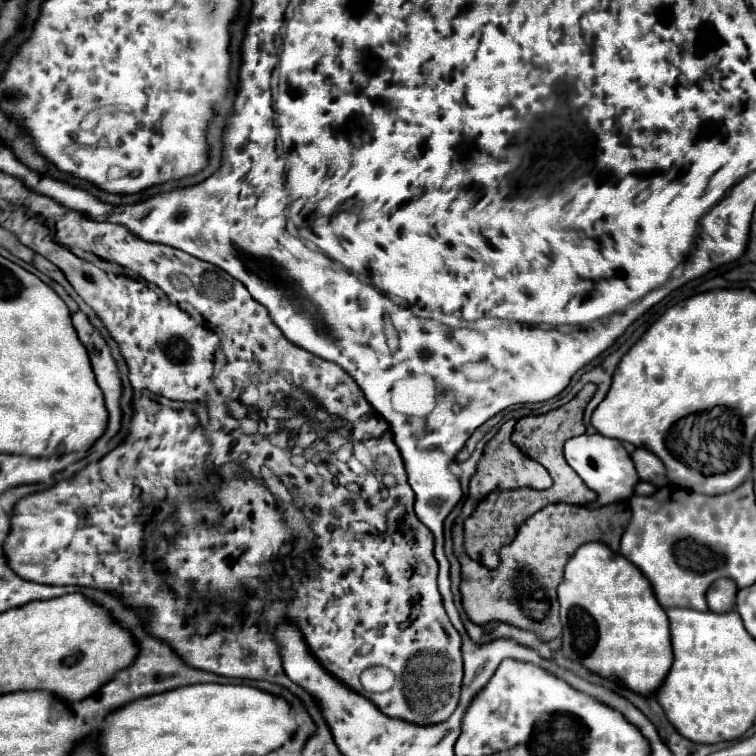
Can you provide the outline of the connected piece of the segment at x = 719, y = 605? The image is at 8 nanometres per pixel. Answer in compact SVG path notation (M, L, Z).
M719 579L715 581L709 591L707 591L707 603L709 609L715 613L727 613L735 609L735 595L737 595L737 585L731 579Z

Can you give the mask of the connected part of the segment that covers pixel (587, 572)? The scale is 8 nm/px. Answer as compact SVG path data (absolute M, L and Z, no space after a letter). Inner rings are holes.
M589 541L581 545L573 557L565 565L563 581L559 585L559 603L561 603L561 625L563 625L563 653L573 661L579 661L587 669L621 681L629 689L637 693L653 693L667 669L671 667L671 637L667 615L659 601L655 601L655 593L651 583L631 565L631 561L623 559L621 553L613 553L607 545L599 541Z

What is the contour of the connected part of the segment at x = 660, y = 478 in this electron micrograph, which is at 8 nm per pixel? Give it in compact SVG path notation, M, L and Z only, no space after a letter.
M637 447L637 449L631 453L631 459L633 459L635 469L637 469L637 473L639 473L639 477L641 477L643 481L651 481L651 483L655 483L657 487L661 487L661 485L667 483L665 465L659 461L659 457L655 457L655 453Z

